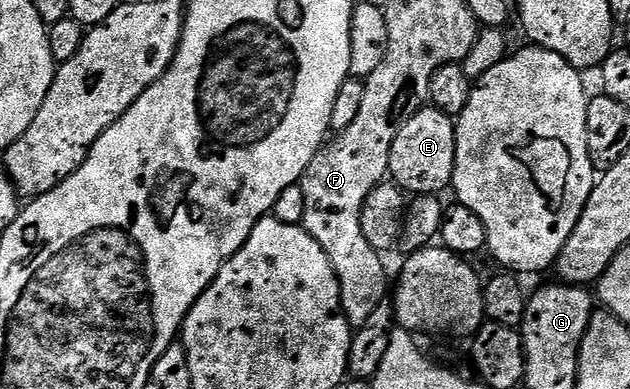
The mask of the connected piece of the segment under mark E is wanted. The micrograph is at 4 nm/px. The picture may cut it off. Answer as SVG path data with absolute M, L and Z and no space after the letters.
M418 107L399 124L398 134L390 152L389 180L410 195L438 195L441 189L449 190L454 179L456 163L455 118L444 115L444 111L433 107Z

